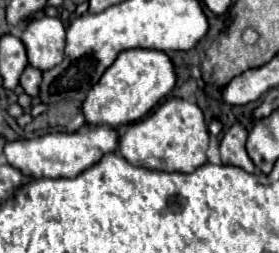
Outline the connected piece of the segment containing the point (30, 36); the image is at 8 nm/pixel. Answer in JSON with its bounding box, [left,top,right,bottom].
[21,16,65,70]

